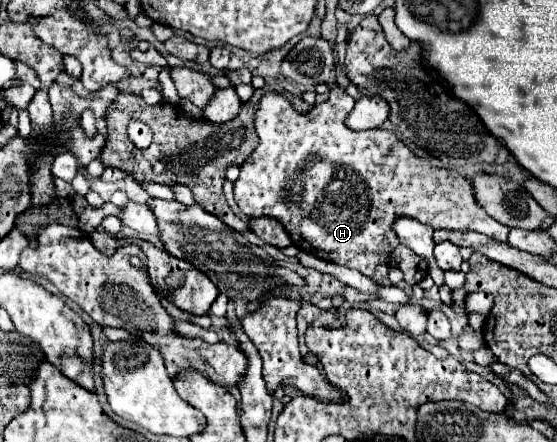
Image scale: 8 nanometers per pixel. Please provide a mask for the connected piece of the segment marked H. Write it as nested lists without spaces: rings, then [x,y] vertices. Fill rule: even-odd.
[[[333,87],[327,101],[313,105],[309,113],[297,113],[281,93],[265,93],[255,113],[259,147],[241,165],[241,175],[235,181],[235,203],[239,209],[251,217],[267,215],[277,219],[299,249],[319,259],[359,269],[379,285],[391,285],[387,261],[399,243],[393,233],[393,221],[397,217],[413,217],[435,231],[477,231],[495,241],[507,241],[509,227],[497,223],[475,203],[469,181],[457,171],[433,167],[429,161],[411,153],[391,131],[349,129],[345,117],[353,105],[355,99],[339,87]]]

